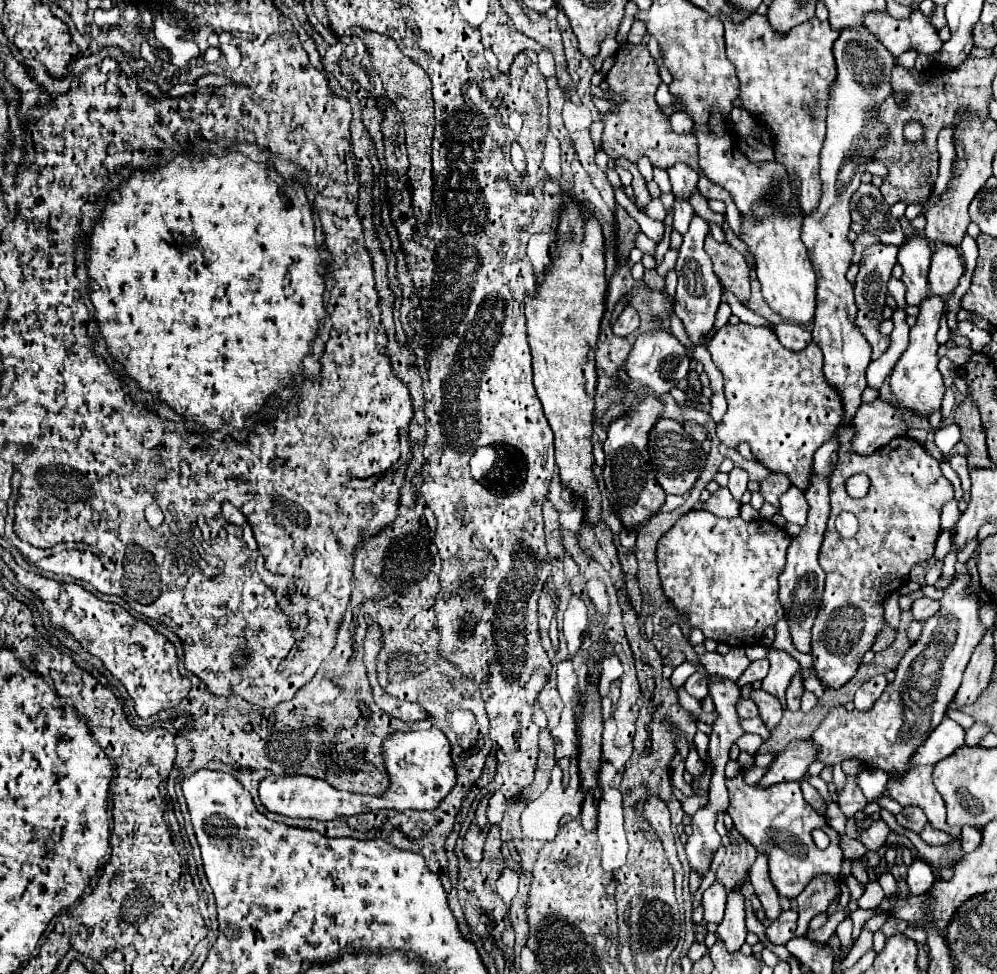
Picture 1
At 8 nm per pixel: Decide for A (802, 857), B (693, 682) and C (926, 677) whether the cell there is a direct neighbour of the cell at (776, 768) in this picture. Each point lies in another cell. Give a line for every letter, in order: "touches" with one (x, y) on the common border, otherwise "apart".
A: touches (776, 783)
B: apart
C: touches (816, 747)

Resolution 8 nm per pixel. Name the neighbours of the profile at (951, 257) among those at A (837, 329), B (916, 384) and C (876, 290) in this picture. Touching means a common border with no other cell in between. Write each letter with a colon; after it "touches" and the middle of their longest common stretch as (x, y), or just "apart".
A: apart
B: touches (937, 295)
C: apart

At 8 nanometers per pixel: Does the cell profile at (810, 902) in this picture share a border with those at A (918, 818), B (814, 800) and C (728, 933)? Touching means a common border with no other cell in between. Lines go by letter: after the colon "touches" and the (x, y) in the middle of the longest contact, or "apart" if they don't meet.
A: apart
B: apart
C: apart

